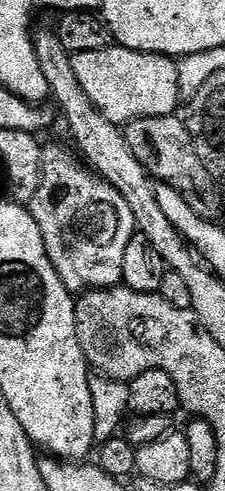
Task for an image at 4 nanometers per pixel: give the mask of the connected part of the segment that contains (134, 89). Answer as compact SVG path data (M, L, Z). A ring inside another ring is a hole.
M122 46L89 50L85 54L74 54L73 74L77 74L81 90L89 94L89 102L93 102L109 122L120 126L142 116L172 115L181 103L178 63L156 52L138 52Z

